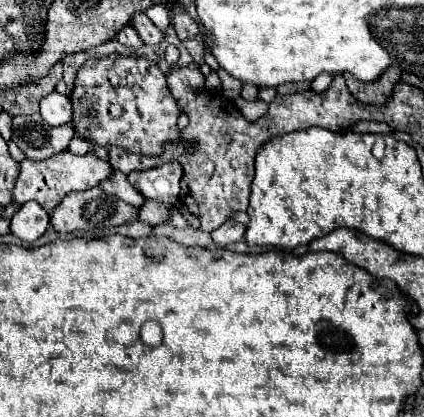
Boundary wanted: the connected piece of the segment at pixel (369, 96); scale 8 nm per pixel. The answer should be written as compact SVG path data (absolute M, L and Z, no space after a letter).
M389 67L389 69L385 69L385 73L383 73L377 81L373 81L373 83L357 81L351 73L345 73L343 77L345 77L347 87L349 87L349 91L353 93L353 97L357 97L357 101L369 103L369 105L381 105L381 103L385 103L385 101L391 97L393 85L401 79L401 69Z

